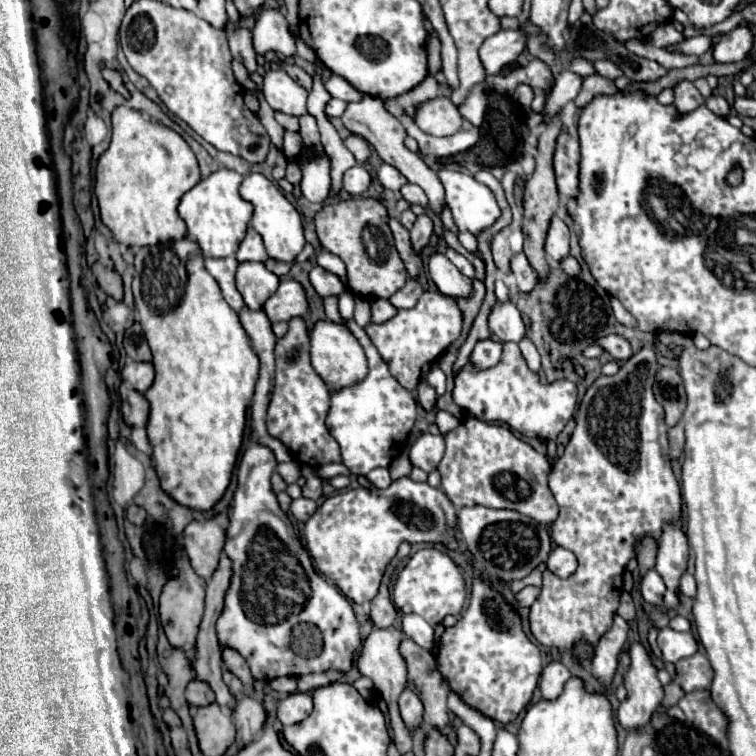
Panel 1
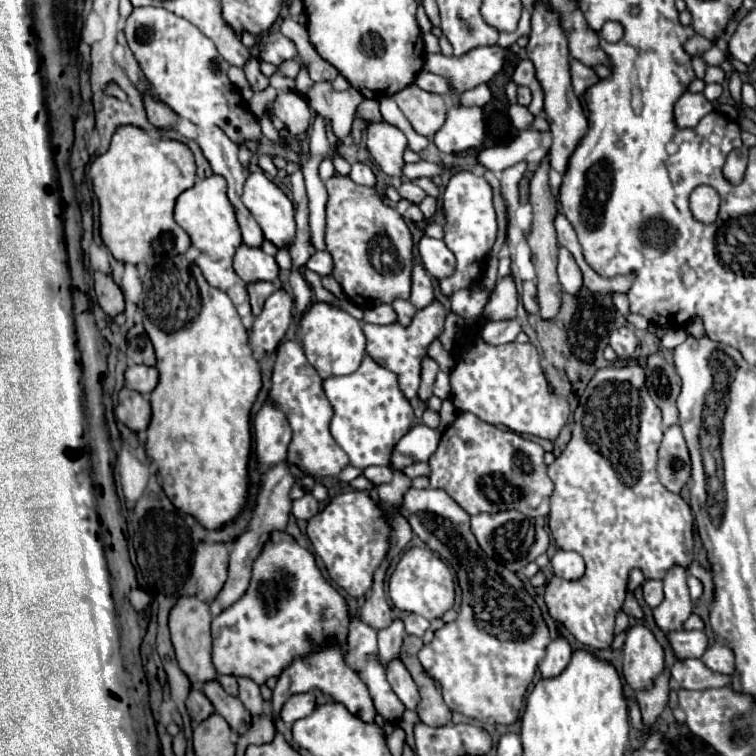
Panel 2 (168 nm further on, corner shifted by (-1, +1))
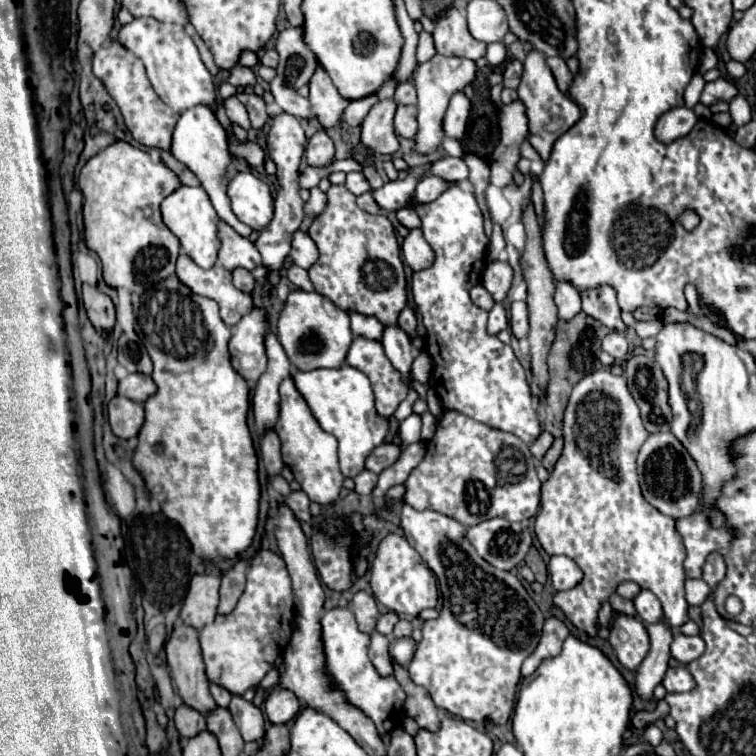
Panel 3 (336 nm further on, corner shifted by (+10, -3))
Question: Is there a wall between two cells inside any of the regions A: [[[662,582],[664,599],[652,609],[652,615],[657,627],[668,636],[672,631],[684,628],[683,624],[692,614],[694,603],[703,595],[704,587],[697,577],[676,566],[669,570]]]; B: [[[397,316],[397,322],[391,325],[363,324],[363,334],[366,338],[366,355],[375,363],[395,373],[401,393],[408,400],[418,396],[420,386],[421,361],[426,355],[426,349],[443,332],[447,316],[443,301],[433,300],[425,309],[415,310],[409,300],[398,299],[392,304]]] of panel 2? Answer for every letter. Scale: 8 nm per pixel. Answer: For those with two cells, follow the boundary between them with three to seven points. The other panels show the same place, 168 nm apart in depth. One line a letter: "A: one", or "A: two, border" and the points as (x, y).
A: two, border (688, 575), (685, 579), (686, 587), (690, 598), (694, 602)
B: two, border (416, 311), (408, 325), (395, 322)

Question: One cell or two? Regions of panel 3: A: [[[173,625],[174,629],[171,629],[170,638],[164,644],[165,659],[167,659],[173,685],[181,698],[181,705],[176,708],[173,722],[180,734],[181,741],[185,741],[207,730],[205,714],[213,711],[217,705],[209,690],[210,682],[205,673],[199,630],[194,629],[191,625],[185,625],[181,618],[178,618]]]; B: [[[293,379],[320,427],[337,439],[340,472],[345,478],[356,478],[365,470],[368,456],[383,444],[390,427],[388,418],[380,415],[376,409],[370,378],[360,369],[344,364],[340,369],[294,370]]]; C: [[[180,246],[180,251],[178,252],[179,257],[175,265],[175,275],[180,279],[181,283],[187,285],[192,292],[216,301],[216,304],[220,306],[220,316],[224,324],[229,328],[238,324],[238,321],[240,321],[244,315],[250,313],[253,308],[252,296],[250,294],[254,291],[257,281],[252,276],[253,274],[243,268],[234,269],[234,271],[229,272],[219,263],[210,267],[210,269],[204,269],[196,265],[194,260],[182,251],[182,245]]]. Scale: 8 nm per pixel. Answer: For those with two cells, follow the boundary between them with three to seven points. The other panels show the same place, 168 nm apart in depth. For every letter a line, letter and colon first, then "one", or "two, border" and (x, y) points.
A: two, border (181, 702), (183, 701), (204, 714)
B: one
C: two, border (231, 272), (232, 283), (238, 289), (249, 294)

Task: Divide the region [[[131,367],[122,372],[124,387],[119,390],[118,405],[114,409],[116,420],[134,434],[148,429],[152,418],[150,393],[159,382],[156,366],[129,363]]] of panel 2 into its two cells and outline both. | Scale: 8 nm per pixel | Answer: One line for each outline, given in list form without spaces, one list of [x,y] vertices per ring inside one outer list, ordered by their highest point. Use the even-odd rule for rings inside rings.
[[[129,363],[131,367],[122,372],[124,387],[142,393],[149,397],[159,382],[159,372],[156,366]]]
[[[122,387],[118,394],[118,405],[114,409],[116,420],[123,423],[134,434],[148,429],[152,418],[152,407],[149,397],[135,390]]]

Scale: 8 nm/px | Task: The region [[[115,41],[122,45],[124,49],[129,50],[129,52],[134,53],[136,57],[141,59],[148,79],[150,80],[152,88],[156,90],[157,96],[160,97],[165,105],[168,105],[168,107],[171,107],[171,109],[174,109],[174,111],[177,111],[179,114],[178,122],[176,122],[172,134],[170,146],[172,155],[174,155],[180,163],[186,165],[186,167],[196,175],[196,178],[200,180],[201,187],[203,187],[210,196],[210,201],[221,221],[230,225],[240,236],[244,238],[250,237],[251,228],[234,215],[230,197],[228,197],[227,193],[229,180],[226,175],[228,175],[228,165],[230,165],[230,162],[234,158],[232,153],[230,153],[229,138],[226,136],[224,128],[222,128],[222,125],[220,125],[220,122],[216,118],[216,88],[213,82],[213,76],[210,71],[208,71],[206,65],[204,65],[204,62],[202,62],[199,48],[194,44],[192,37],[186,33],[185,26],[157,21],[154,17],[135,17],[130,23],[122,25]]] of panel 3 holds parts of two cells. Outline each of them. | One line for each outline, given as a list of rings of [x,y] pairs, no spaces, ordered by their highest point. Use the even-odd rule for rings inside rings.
[[[135,17],[130,23],[122,25],[115,41],[141,59],[152,88],[156,90],[157,96],[165,105],[177,111],[178,114],[184,113],[184,111],[196,107],[196,105],[206,105],[206,107],[212,109],[213,113],[217,112],[216,88],[213,76],[202,62],[199,48],[194,44],[192,37],[186,33],[185,26],[157,21],[154,17]]]
[[[196,105],[196,107],[179,114],[178,122],[176,122],[172,134],[170,152],[200,180],[201,187],[210,196],[210,201],[221,221],[230,225],[240,236],[250,237],[251,228],[240,221],[232,211],[230,197],[227,193],[229,180],[226,175],[228,175],[228,165],[234,158],[230,153],[229,138],[212,109],[206,105]]]

